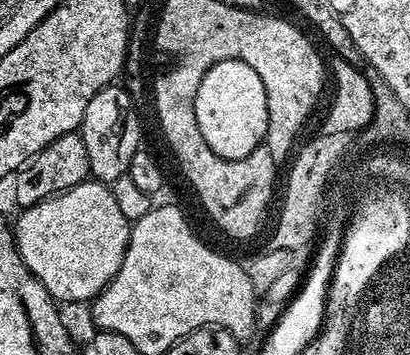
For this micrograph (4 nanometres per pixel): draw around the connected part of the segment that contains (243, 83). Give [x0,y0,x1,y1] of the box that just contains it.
[194,60,268,160]

